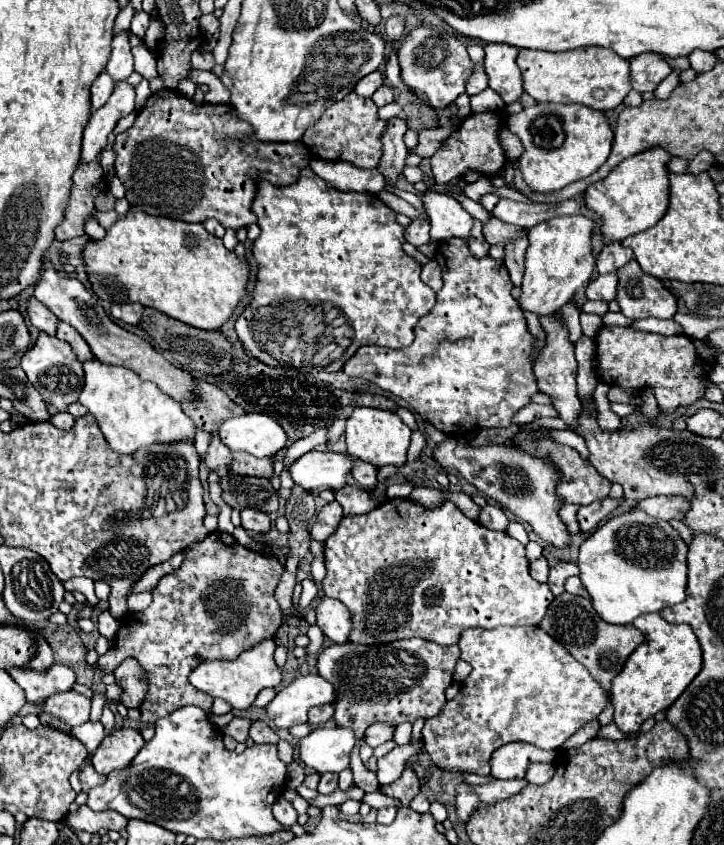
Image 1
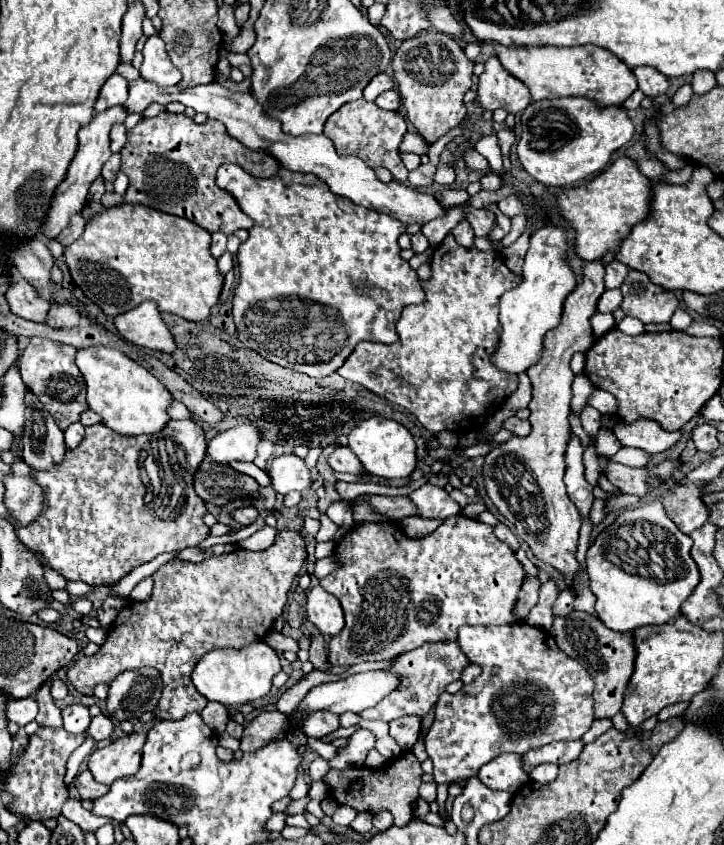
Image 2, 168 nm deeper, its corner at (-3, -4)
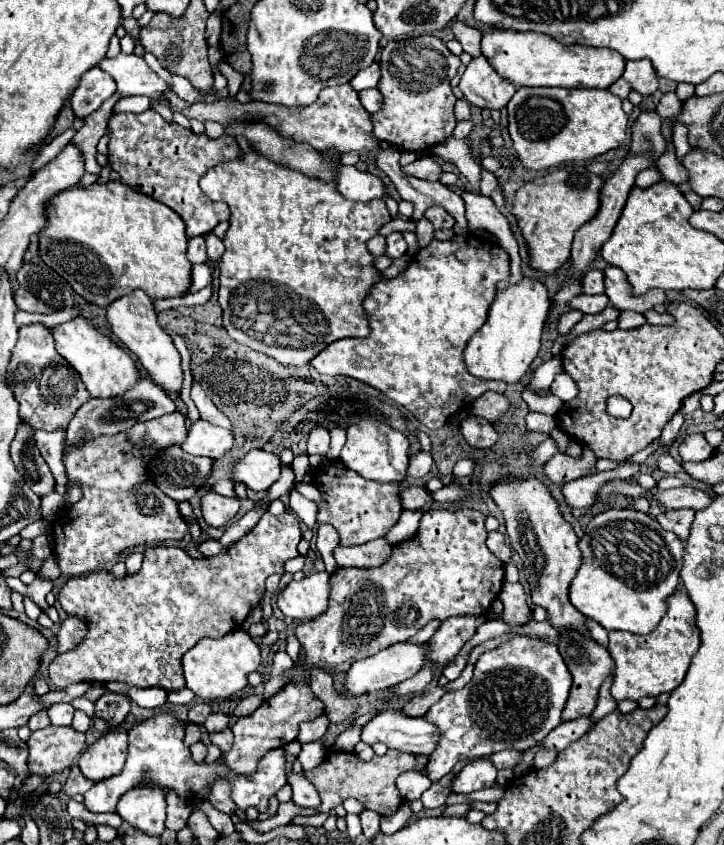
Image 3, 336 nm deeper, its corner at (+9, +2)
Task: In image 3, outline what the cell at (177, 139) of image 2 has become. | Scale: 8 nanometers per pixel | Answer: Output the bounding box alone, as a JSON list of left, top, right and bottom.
[107,108,243,238]

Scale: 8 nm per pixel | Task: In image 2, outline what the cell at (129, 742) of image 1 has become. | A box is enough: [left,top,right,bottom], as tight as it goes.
[87,732,145,784]

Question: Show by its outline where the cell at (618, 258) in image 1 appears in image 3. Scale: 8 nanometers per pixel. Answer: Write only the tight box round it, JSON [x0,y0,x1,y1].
[583,270,605,294]

